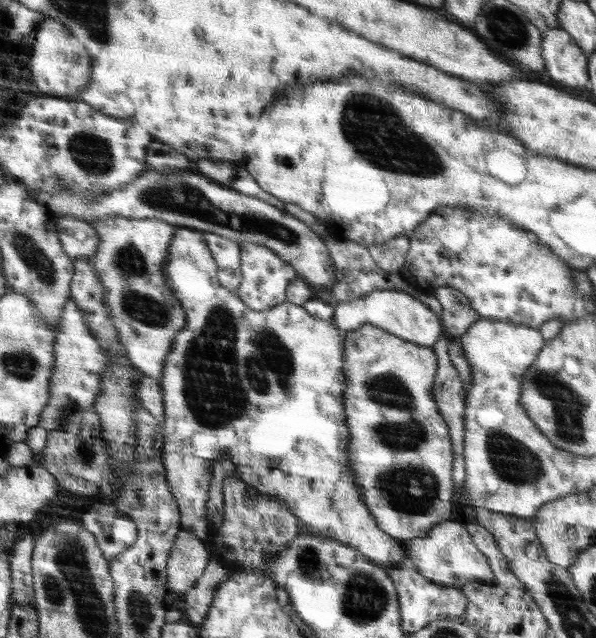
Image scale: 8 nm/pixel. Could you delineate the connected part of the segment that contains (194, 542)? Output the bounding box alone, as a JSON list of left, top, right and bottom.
[169,530,210,594]

